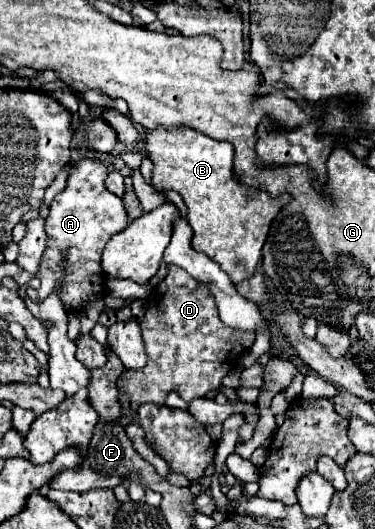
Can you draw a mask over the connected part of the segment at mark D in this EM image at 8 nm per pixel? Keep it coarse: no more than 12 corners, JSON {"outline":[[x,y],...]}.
{"outline":[[176,265],[140,327],[148,365],[118,391],[132,411],[204,397],[255,342]]}

